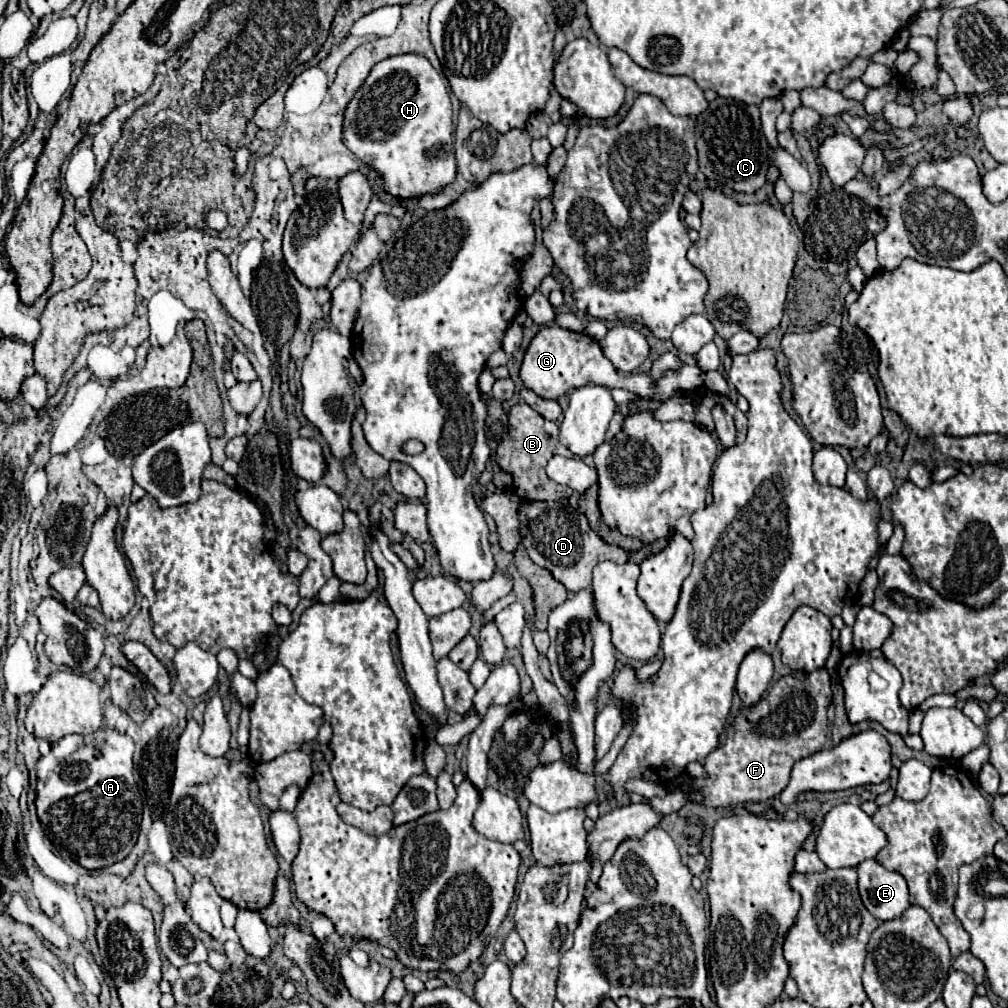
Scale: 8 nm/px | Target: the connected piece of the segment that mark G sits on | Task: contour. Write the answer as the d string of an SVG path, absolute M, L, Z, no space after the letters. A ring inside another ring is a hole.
M558 325L542 327L540 333L532 339L530 347L526 349L524 361L522 361L520 377L522 377L524 385L542 399L558 399L558 397L566 395L570 389L592 383L592 385L604 385L610 389L622 387L640 397L646 397L646 399L656 397L658 401L664 401L672 395L698 389L704 383L704 373L696 365L684 365L680 371L668 371L668 375L664 375L664 379L660 379L656 383L656 387L652 387L646 373L632 373L628 377L628 375L622 375L620 371L616 371L616 367L610 363L610 359L602 353L598 341L594 341L586 333L574 333L574 331L562 329Z

